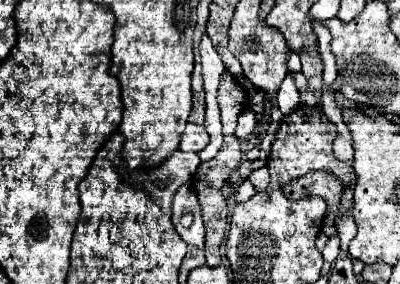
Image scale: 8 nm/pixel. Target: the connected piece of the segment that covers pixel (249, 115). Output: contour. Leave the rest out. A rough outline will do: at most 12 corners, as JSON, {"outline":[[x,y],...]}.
{"outline":[[244,108],[238,116],[236,138],[246,140],[256,128],[256,114]]}

